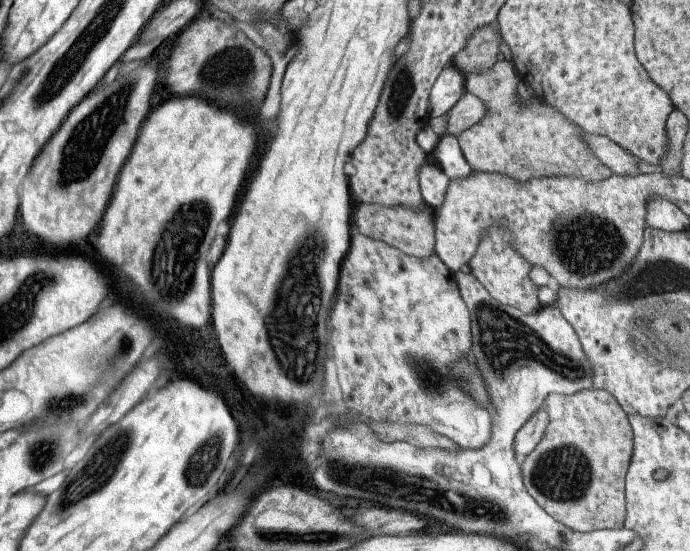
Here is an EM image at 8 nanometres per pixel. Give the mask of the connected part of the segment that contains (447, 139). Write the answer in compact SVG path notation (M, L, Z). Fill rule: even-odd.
M446 135L439 137L432 154L448 180L467 178L473 172L463 158L456 137Z

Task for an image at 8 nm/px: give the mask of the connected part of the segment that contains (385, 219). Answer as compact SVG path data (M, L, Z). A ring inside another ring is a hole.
M359 203L352 214L351 224L355 225L357 231L363 236L380 240L405 254L417 258L427 258L431 255L434 243L434 221L433 210L425 204L419 210L411 210L405 206L385 206L366 205Z

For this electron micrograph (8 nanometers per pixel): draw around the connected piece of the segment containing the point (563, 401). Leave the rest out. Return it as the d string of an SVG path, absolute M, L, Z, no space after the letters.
M583 389L575 394L551 393L542 402L549 424L543 438L520 464L523 484L527 494L558 523L581 533L593 530L623 527L625 520L625 495L623 478L631 460L631 426L627 415L615 398L604 390Z

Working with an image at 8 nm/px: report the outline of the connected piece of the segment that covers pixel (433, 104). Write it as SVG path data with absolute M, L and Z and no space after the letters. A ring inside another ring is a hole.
M453 64L445 66L431 85L426 115L430 118L445 114L463 96L464 91L463 74Z

